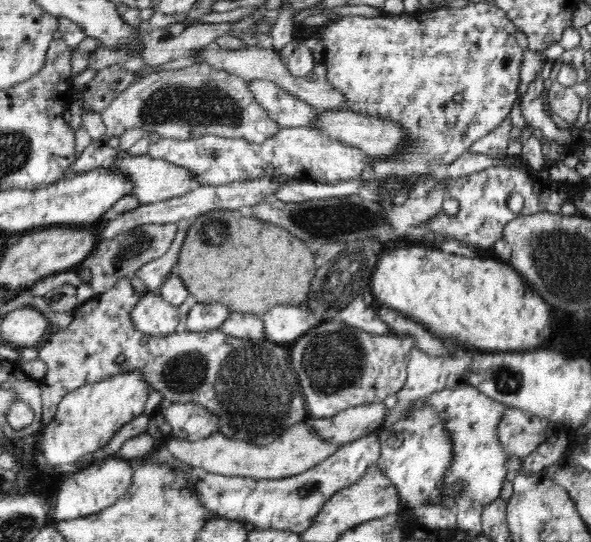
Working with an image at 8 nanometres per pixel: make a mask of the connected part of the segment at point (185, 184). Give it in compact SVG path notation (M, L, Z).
M148 153L140 156L126 155L121 159L113 158L105 163L105 167L111 172L125 174L133 182L133 194L139 197L141 203L157 203L185 195L198 185L190 171L164 159L153 159Z

